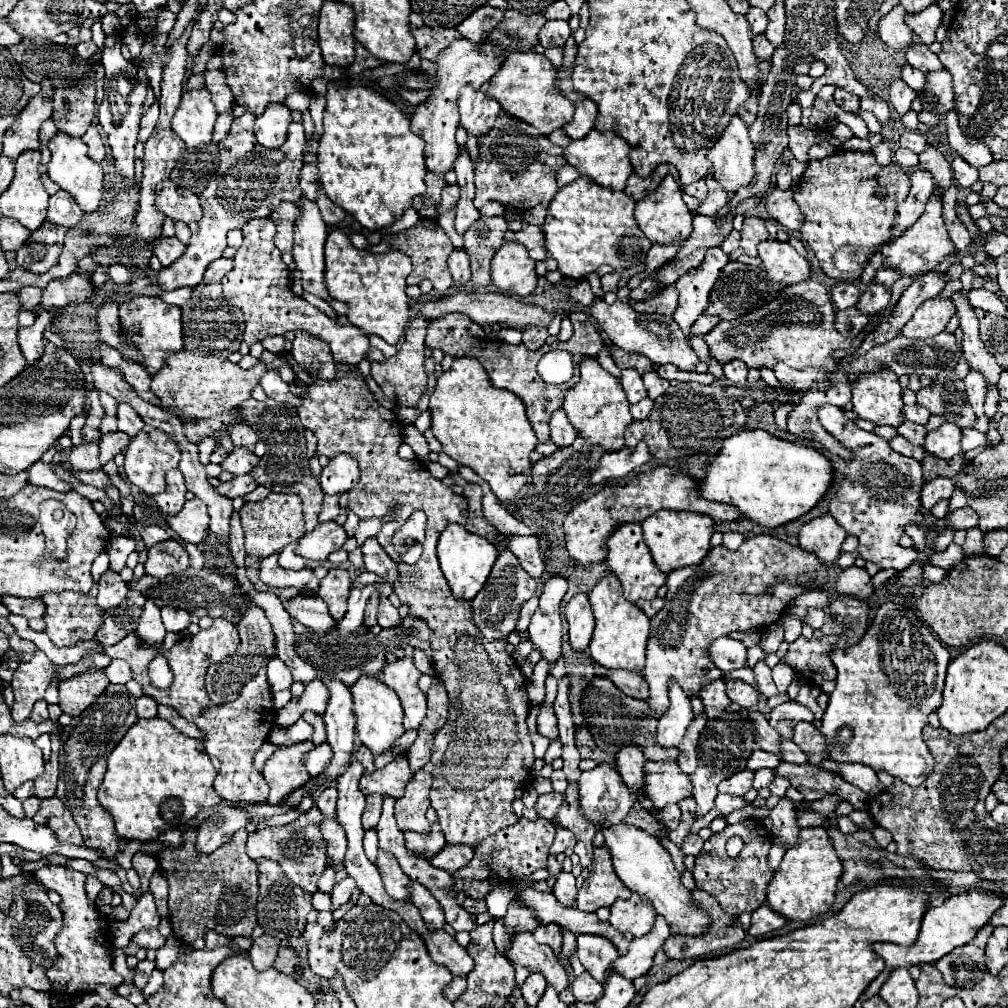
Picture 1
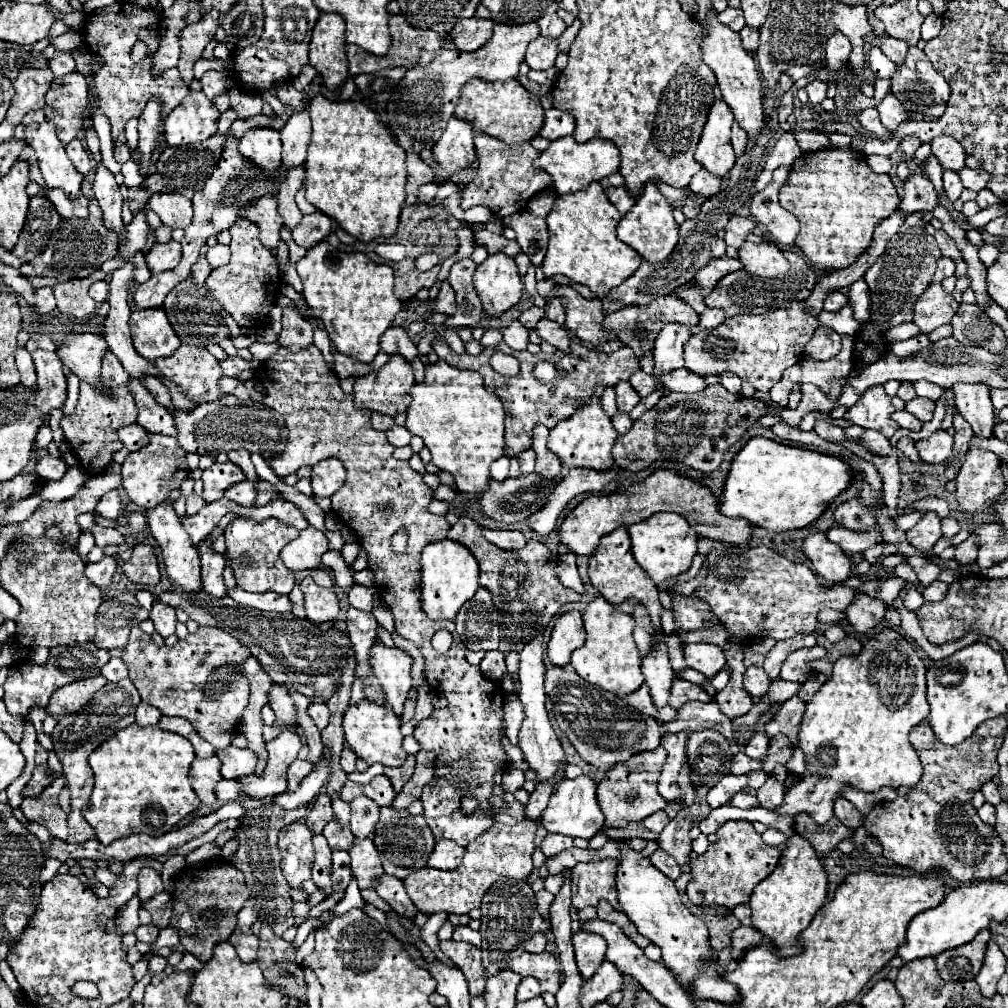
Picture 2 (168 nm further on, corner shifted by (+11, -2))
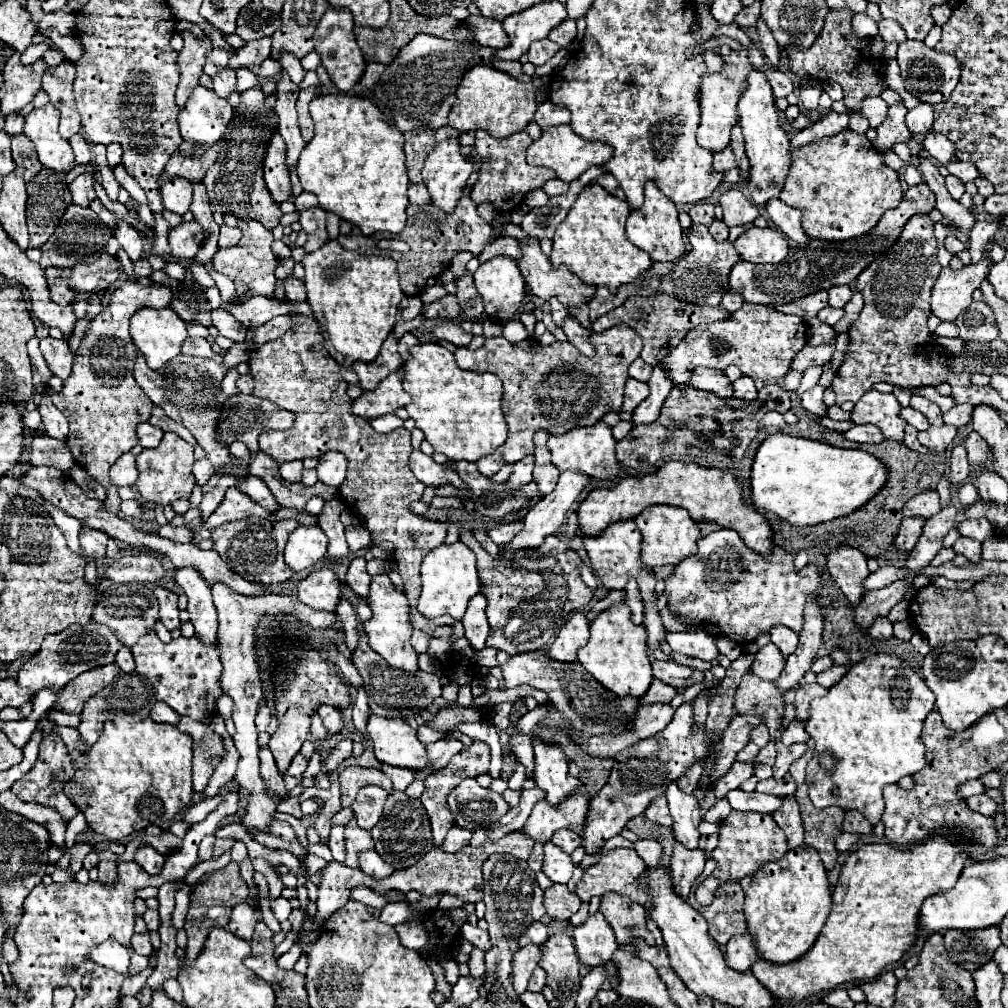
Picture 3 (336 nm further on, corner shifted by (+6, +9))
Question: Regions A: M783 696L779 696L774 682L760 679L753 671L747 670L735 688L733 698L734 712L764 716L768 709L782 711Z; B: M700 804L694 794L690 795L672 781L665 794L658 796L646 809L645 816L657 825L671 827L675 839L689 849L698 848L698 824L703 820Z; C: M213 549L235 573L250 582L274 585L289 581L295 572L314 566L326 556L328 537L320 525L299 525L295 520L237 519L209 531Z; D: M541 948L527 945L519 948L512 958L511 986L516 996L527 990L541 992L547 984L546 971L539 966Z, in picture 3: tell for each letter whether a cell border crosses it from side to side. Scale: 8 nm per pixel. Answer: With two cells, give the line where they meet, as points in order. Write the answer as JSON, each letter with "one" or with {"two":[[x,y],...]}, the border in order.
{"A":"one","B":{"two":[[665,794],[667,807],[672,819],[671,826]]},"C":{"two":[[299,526],[287,537],[283,551],[285,562],[294,572]]},"D":{"two":[[538,966],[530,973],[526,985],[527,989]]}}

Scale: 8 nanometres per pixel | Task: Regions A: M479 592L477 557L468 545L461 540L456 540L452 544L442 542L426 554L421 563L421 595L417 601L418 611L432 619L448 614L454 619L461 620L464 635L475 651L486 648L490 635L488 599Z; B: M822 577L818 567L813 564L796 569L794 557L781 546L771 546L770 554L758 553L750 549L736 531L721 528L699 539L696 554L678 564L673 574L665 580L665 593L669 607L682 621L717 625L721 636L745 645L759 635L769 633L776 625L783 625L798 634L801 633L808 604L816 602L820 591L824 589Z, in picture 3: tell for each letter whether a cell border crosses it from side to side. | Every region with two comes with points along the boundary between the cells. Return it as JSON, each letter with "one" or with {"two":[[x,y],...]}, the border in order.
{"A":{"two":[[478,591],[469,600],[461,619]]},"B":"one"}

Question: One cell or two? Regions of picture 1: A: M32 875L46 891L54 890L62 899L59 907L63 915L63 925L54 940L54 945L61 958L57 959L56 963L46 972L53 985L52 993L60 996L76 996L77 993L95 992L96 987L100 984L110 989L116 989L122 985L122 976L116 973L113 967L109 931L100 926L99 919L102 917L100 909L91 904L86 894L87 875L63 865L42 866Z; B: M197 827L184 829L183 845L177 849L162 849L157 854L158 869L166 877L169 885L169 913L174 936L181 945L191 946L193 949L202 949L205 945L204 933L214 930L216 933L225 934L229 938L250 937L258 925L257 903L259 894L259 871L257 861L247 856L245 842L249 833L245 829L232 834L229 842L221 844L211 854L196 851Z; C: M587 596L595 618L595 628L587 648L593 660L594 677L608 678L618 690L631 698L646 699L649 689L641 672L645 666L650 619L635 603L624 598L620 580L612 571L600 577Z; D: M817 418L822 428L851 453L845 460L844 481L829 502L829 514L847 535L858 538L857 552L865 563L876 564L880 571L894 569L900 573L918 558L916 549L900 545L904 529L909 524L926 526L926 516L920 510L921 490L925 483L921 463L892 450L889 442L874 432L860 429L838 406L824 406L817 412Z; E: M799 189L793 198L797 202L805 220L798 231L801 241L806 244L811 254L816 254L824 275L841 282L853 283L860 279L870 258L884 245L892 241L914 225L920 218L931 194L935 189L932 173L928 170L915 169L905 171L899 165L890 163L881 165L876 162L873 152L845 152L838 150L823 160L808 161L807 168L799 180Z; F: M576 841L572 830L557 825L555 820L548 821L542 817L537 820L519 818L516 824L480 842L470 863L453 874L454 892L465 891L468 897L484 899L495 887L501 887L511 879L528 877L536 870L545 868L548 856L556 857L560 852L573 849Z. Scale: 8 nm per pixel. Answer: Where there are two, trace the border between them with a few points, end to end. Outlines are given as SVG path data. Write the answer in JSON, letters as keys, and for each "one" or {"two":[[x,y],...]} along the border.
{"A":"one","B":"one","C":{"two":[[593,661],[608,669],[622,668],[640,673]]},"D":"one","E":{"two":[[909,172],[908,193],[896,206],[895,222],[891,229],[893,238]]},"F":{"two":[[553,821],[555,832],[548,851],[551,854]]}}

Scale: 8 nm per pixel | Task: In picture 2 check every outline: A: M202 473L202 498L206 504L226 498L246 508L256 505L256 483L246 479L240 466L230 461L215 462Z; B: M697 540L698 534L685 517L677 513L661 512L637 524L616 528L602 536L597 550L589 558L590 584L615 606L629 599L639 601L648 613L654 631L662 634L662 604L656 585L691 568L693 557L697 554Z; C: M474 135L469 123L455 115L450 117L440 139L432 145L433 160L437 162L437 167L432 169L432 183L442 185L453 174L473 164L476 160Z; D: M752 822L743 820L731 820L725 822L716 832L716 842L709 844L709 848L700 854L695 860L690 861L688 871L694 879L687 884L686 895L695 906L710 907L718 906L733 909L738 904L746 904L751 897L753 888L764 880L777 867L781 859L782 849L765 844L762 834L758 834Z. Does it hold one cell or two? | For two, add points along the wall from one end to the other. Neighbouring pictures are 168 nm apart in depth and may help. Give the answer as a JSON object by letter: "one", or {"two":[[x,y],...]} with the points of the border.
{"A":{"two":[[246,479],[233,484],[223,494],[224,497]]},"B":{"two":[[628,527],[632,557],[655,585]]},"C":"one","D":"one"}

